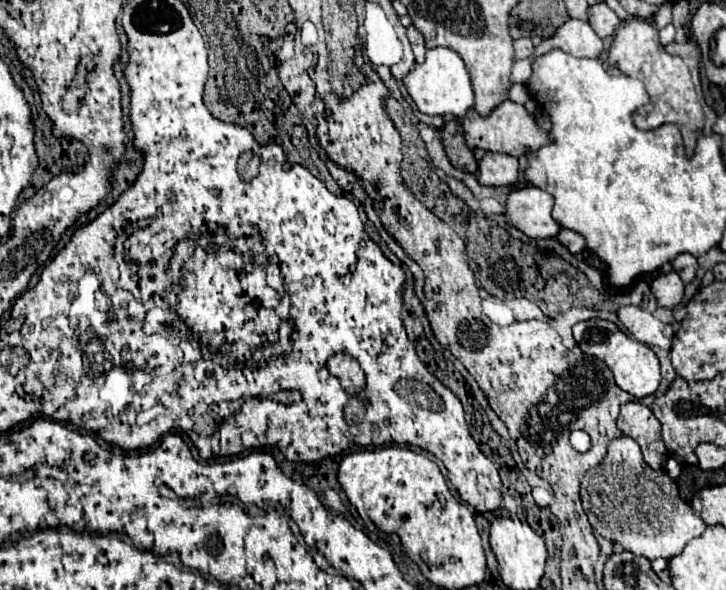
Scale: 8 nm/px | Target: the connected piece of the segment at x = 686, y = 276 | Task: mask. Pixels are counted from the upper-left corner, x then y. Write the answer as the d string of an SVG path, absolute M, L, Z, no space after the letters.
M679 254L673 262L671 262L673 270L681 276L681 280L685 284L689 284L693 278L695 278L695 272L697 272L697 258L691 256L691 254Z

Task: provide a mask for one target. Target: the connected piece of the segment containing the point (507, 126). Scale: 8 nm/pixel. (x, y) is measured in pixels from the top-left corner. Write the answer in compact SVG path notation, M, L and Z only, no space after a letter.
M505 100L501 106L497 106L497 110L489 114L489 118L481 118L475 110L469 110L467 116L463 118L463 130L465 130L465 140L469 142L471 148L503 152L515 158L529 156L531 152L537 152L539 148L551 142L549 132L537 124L535 116L529 114L523 104L517 104L511 100Z

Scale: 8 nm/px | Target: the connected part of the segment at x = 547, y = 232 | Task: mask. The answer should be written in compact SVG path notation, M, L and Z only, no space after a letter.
M537 186L515 188L505 204L505 216L511 226L529 238L555 238L561 230L551 218L553 196Z

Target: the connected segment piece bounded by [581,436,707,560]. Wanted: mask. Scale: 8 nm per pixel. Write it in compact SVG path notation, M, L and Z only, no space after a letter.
M629 436L613 440L605 460L585 474L581 482L581 502L597 534L649 560L669 560L681 554L687 542L701 536L707 528L707 524L693 514L693 508L679 498L677 484L665 472L655 472L643 460L639 444Z

